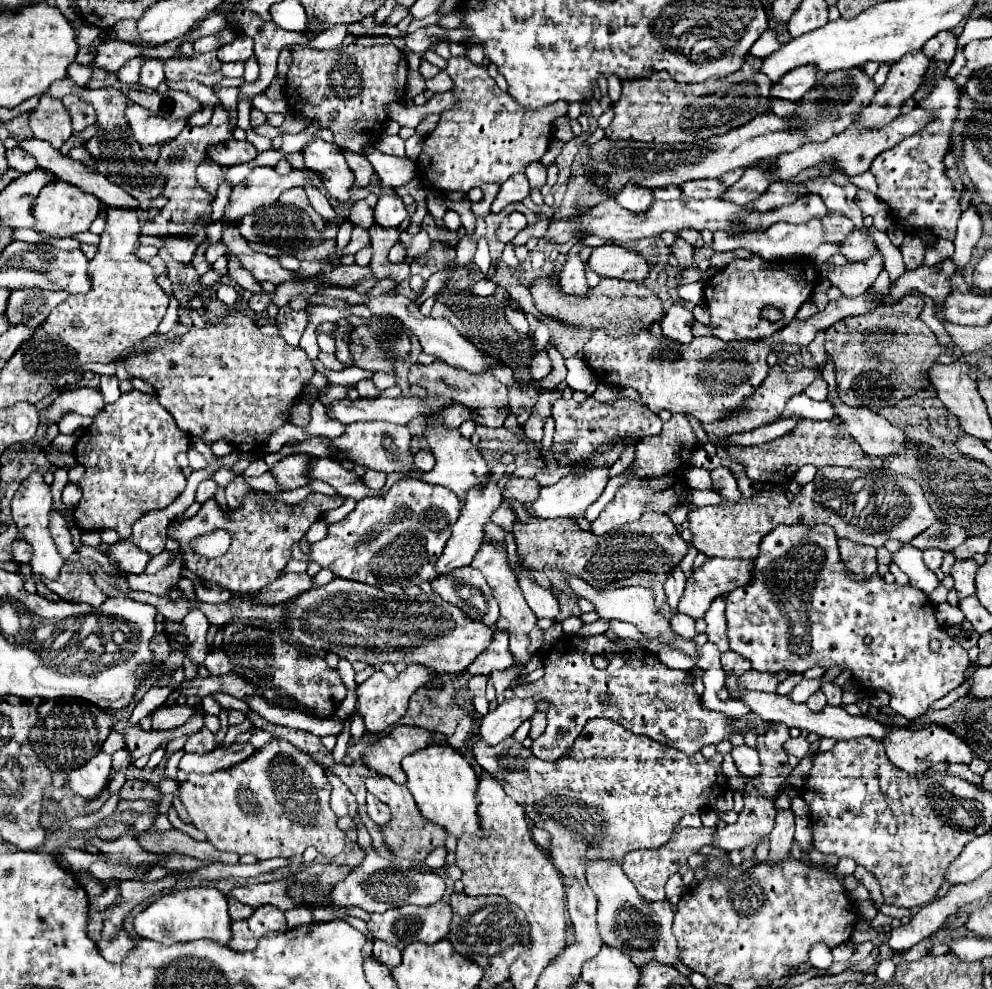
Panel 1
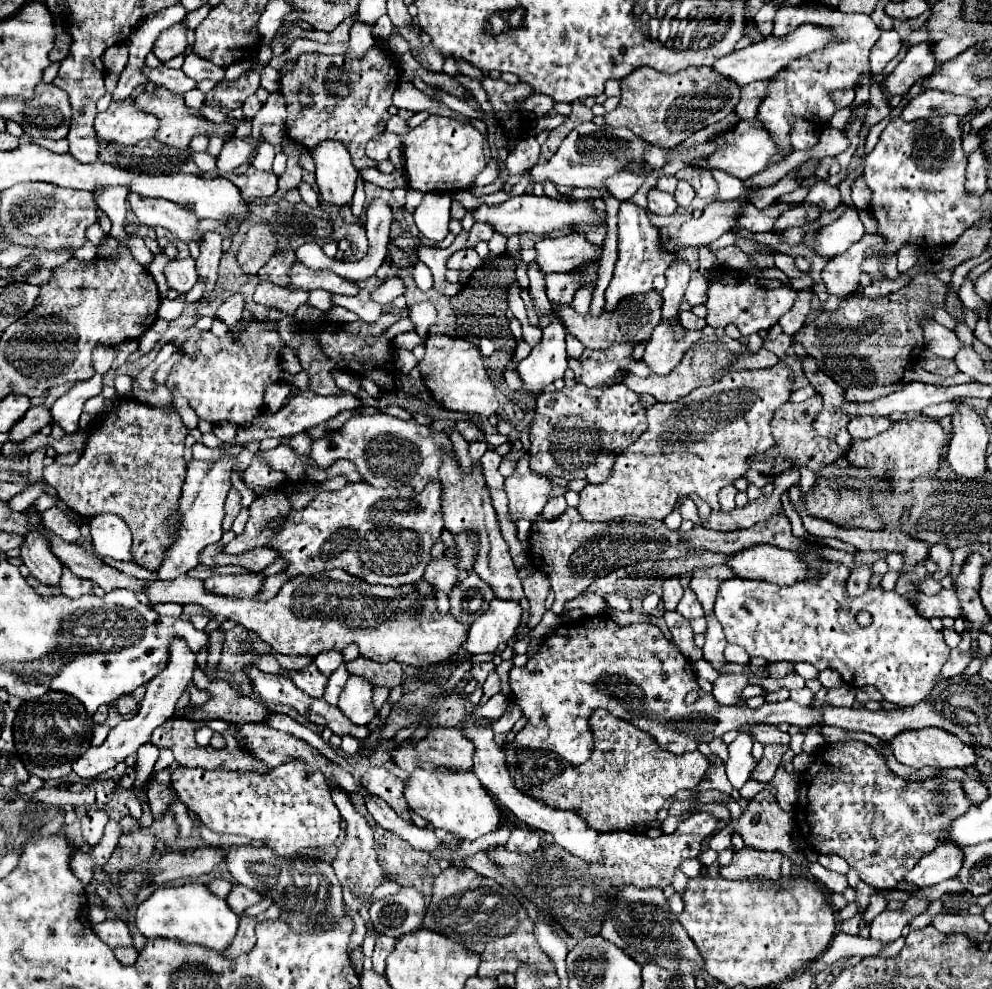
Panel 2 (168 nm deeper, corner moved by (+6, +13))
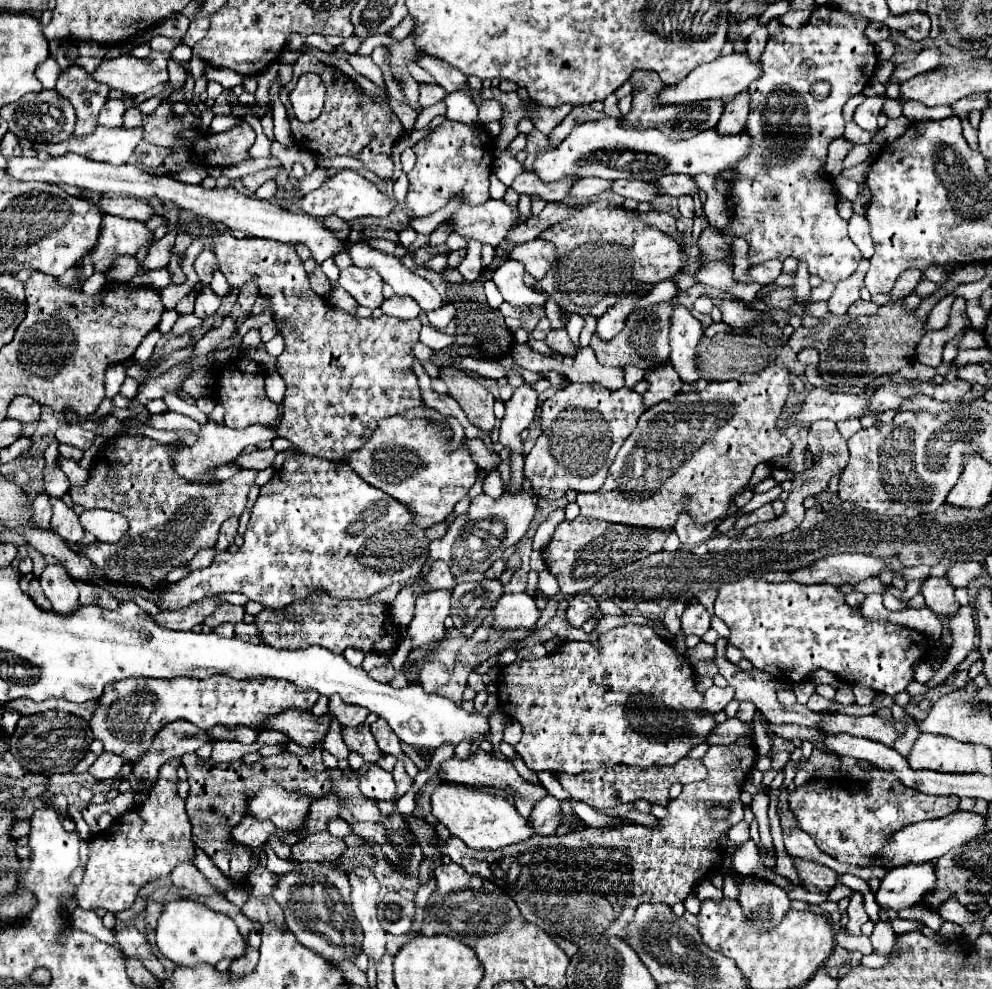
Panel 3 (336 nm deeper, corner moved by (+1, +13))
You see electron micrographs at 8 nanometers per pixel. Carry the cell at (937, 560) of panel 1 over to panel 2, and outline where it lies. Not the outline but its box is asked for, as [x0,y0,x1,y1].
[930,545,952,571]

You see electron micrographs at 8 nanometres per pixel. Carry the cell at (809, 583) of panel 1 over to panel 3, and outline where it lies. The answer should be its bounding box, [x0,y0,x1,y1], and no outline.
[715,577,929,695]

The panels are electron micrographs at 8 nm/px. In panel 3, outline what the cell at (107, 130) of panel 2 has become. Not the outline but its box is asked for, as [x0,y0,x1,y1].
[22,125,143,165]

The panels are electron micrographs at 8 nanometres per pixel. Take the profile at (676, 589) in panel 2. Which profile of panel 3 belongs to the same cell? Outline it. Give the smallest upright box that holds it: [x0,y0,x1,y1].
[663,603,685,635]

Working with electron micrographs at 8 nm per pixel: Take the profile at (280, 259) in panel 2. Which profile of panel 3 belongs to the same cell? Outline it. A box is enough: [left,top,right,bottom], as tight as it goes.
[209,229,423,461]

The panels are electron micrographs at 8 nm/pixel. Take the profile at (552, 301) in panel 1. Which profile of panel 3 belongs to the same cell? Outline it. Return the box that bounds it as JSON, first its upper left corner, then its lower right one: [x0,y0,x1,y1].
[593,303,671,369]

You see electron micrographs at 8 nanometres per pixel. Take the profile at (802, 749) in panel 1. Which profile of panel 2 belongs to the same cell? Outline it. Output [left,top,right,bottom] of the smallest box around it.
[740,725,790,745]

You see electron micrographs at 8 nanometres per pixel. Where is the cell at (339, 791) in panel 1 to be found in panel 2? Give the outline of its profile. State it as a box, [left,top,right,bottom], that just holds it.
[332,789,384,913]

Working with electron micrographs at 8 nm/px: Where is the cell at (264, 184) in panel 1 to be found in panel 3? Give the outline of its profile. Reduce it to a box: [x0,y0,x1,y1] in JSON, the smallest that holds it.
[195,285,221,319]

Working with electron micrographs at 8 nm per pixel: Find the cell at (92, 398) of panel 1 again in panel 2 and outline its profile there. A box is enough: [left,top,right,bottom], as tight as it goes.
[8,405,50,443]

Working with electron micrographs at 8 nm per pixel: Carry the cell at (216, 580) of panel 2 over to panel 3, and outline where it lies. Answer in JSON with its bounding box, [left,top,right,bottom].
[155,595,221,629]

